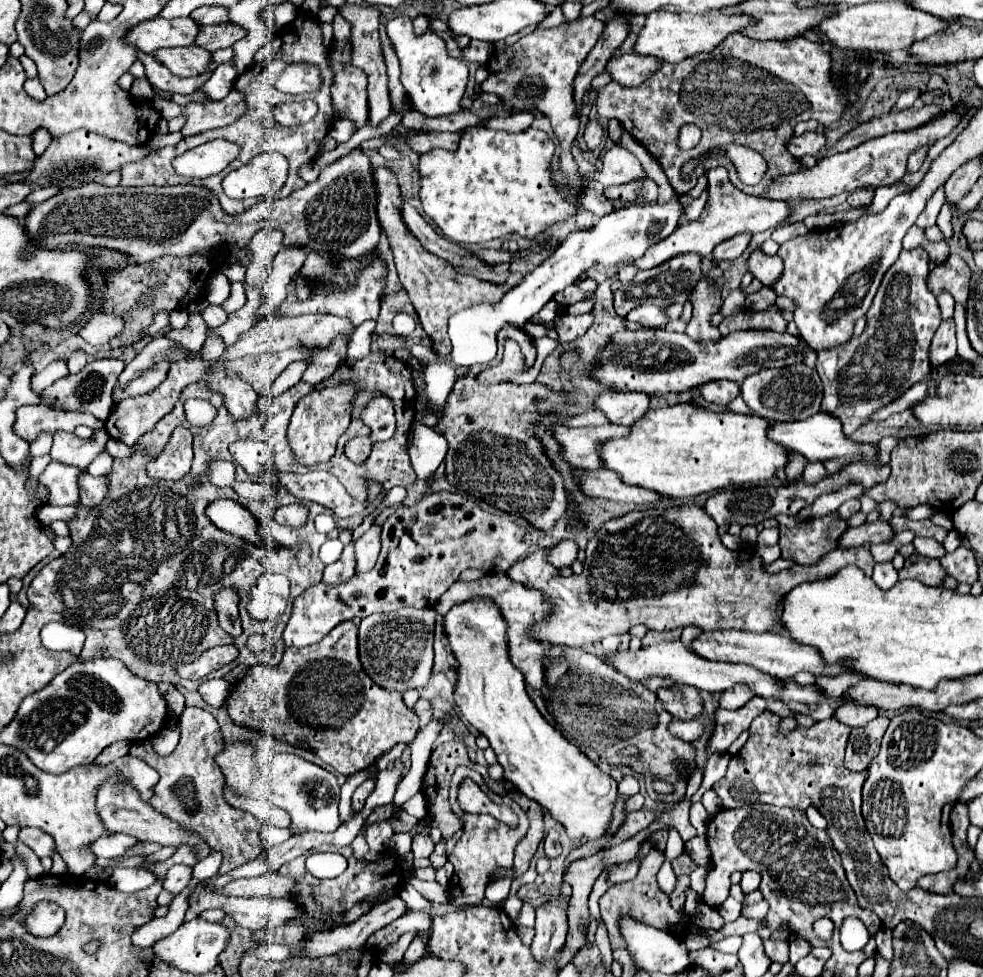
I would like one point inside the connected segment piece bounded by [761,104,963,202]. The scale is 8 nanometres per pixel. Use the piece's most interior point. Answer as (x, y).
(881, 162)

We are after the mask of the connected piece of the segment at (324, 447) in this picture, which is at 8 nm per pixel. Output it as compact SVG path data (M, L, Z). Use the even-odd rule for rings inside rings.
M341 382L335 388L315 388L305 398L299 400L287 430L289 446L293 448L299 464L311 466L311 464L321 464L329 460L329 456L335 452L335 444L339 436L351 424L351 410L357 394L359 394L359 388L355 384Z

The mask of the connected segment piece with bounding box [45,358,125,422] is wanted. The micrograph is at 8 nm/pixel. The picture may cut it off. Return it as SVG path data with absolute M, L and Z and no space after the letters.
M115 358L93 360L81 372L69 374L69 376L57 380L53 386L49 386L45 390L45 394L49 394L53 398L53 406L57 406L57 408L71 408L71 410L79 410L79 412L91 412L101 422L105 422L107 416L111 414L111 404L113 404L111 392L113 392L113 386L117 384L117 376L123 372L123 368L125 368L123 360L115 360Z

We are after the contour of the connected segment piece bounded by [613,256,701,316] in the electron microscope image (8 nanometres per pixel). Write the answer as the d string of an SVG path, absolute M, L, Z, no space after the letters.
M675 256L671 260L667 260L667 264L661 264L659 268L651 268L651 270L639 270L633 278L633 282L623 284L615 294L613 294L613 306L615 312L619 316L625 316L627 312L631 312L633 308L637 308L639 304L651 302L651 304L659 304L661 308L667 308L675 302L685 302L691 288L699 282L701 272L699 272L699 256Z

